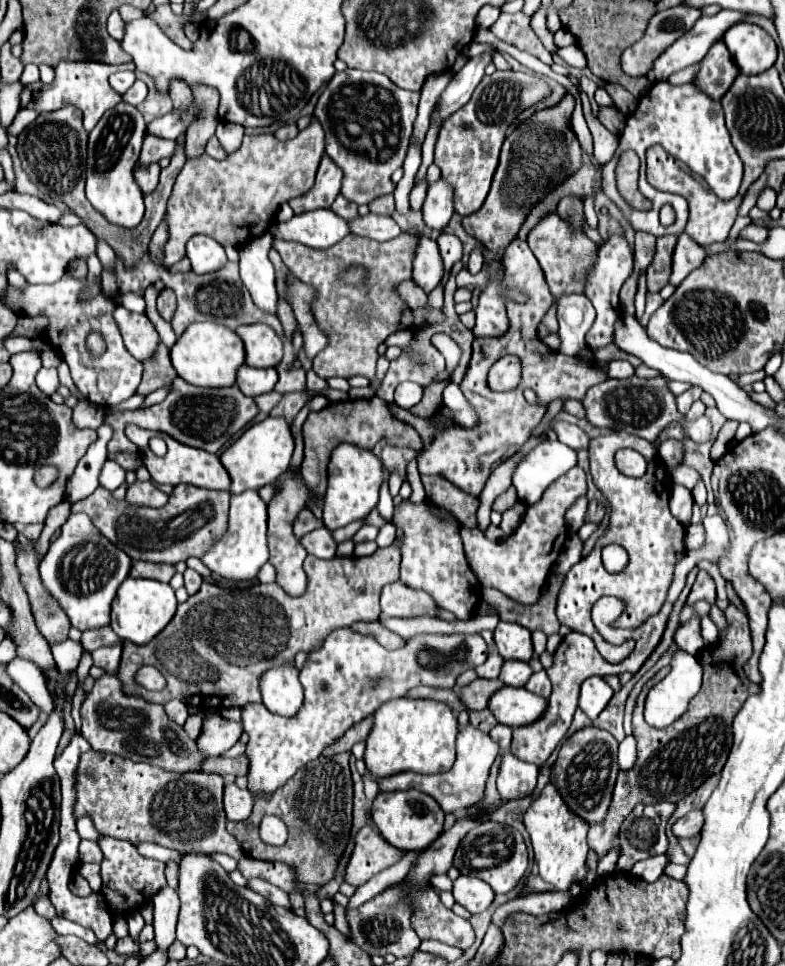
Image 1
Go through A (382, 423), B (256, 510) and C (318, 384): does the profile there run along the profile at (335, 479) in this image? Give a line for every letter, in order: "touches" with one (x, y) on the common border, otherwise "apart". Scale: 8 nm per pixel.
A: touches (330, 457)
B: apart
C: apart

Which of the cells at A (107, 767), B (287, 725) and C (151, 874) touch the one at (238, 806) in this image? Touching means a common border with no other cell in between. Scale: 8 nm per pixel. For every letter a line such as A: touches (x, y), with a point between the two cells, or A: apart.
A: touches (222, 803)
B: touches (251, 792)
C: apart

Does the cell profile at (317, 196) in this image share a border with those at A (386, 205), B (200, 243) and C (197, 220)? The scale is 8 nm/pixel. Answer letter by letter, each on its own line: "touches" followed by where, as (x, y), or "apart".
A: apart
B: apart
C: touches (313, 182)

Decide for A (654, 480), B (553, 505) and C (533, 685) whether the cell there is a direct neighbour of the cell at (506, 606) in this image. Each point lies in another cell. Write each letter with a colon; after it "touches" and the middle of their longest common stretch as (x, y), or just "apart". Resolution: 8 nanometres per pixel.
A: touches (556, 602)
B: touches (514, 599)
C: apart

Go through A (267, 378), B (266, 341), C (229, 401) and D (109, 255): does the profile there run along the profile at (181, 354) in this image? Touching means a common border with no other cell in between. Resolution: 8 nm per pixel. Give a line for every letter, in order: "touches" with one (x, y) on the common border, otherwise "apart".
A: touches (236, 373)
B: touches (243, 345)
C: touches (201, 386)
D: apart

